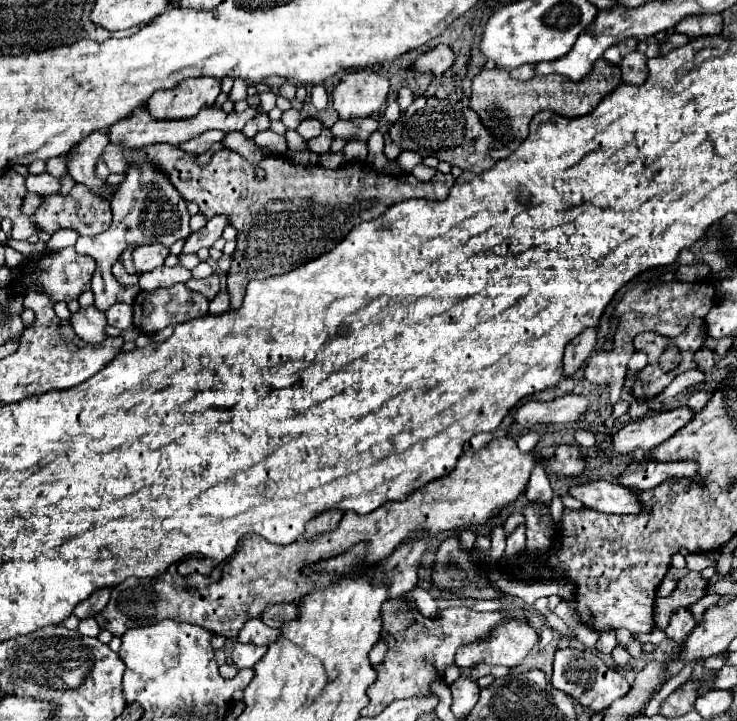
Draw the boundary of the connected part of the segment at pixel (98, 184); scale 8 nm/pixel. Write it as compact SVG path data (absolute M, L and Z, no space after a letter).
M94 131L90 137L80 141L72 153L66 155L66 169L74 181L84 183L90 191L104 195L104 181L100 181L94 173L96 161L102 157L104 147L108 145L108 131Z

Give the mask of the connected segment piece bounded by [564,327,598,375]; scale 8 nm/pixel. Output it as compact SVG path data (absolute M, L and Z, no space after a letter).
M584 329L578 337L574 337L568 345L566 345L566 353L564 353L564 375L574 375L578 367L582 367L582 363L586 361L586 357L590 357L590 353L596 347L596 339L598 339L598 329Z

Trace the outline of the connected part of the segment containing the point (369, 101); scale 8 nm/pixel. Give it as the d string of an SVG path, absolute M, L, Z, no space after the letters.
M352 71L344 75L342 81L336 85L336 89L332 91L334 109L344 121L356 119L356 117L364 119L364 117L370 117L372 113L380 113L380 109L386 105L386 97L388 97L388 79L368 71Z

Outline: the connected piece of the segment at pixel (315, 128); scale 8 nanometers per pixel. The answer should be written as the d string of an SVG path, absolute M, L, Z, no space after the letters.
M302 117L302 121L300 121L300 125L298 125L296 131L298 131L304 139L312 139L312 137L320 135L322 129L324 129L324 127L322 127L322 123L320 123L318 119L314 119L314 117Z

